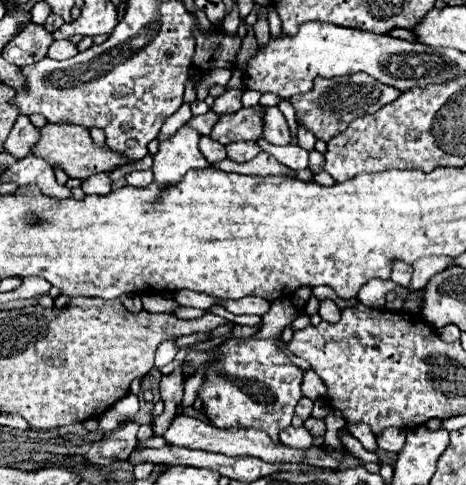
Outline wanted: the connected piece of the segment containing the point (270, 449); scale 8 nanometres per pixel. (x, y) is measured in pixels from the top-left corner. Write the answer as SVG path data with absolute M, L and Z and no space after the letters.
M175 416L173 422L169 424L169 430L165 430L163 434L167 444L173 446L185 446L185 448L193 448L193 450L207 450L207 452L221 452L225 456L257 456L265 462L297 462L297 464L311 464L311 466L319 466L319 468L337 468L339 466L339 454L325 454L319 446L311 446L307 452L299 452L299 450L291 450L283 444L271 444L271 440L267 438L265 432L259 430L223 430L211 424L205 424L197 418L189 418L189 416Z

